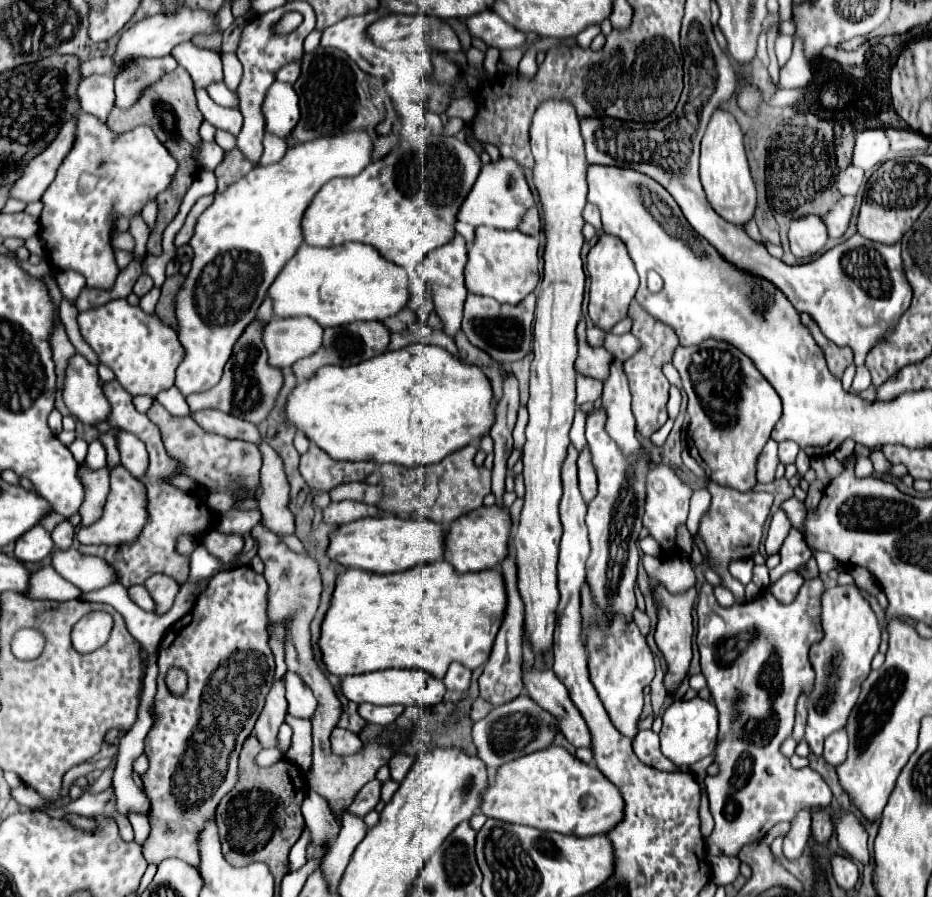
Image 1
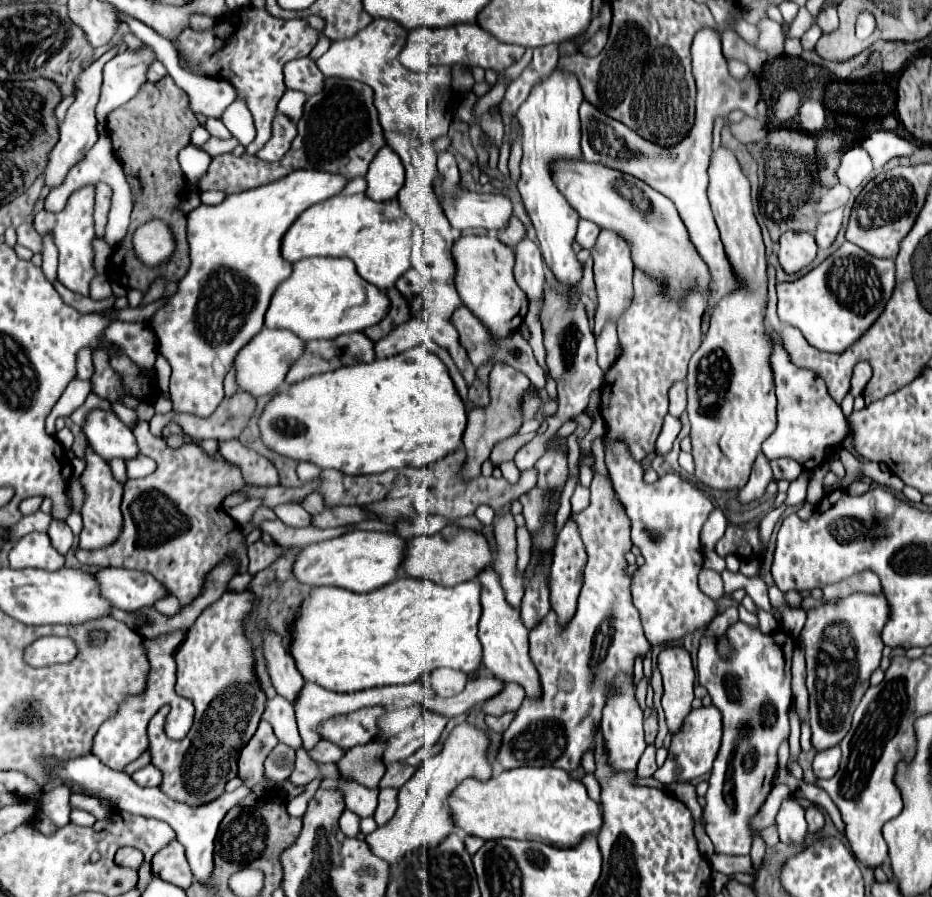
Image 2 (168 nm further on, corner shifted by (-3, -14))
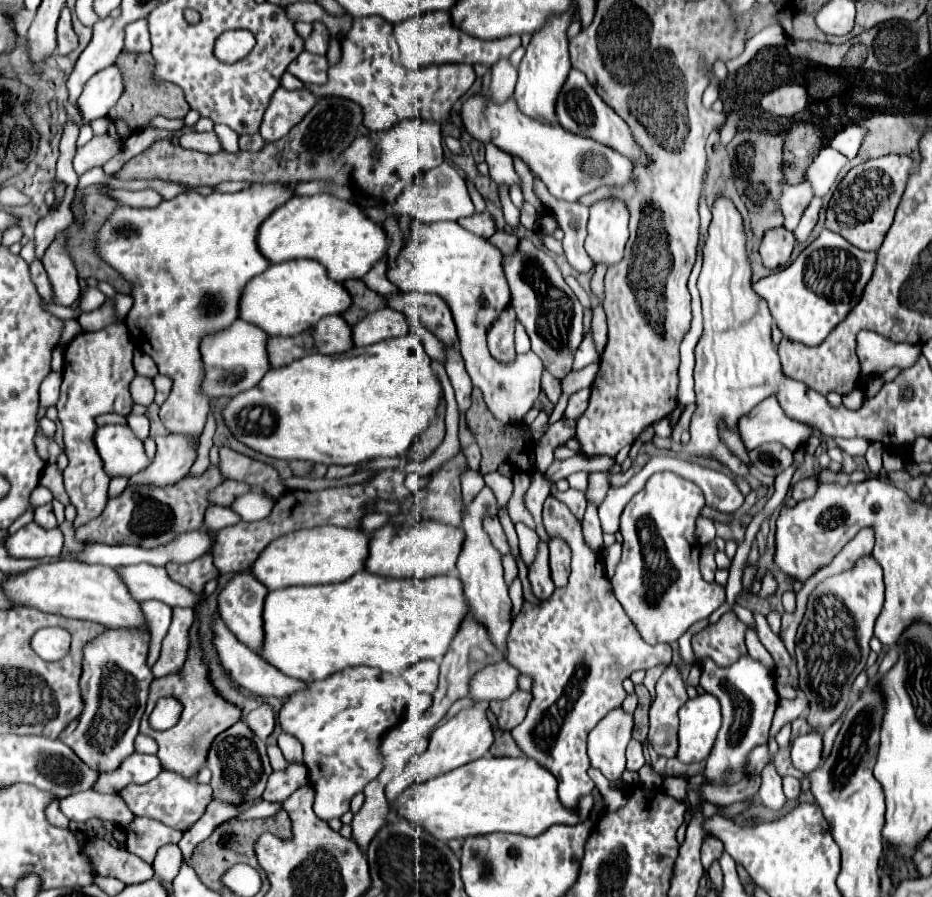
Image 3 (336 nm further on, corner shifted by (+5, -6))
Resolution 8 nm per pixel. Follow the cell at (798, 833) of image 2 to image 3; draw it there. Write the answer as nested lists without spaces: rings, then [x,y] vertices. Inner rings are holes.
[[[773,756],[771,760],[767,762],[767,766],[763,768],[761,772],[761,788],[759,788],[759,798],[761,802],[771,808],[771,810],[779,810],[785,806],[785,794],[783,794],[783,788],[781,788],[781,776],[777,774],[775,770],[775,764],[773,764]]]

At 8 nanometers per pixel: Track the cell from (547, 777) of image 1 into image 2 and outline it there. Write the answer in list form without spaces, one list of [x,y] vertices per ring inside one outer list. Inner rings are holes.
[[[513,768],[487,782],[467,778],[447,800],[455,818],[455,826],[483,840],[515,838],[537,840],[553,846],[573,848],[589,834],[597,834],[603,826],[601,806],[589,798],[587,788],[561,768]]]

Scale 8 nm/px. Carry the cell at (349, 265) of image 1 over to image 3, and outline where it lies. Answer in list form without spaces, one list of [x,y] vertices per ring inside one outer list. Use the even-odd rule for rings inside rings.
[[[297,260],[271,264],[265,272],[253,276],[239,298],[239,318],[265,330],[269,336],[293,336],[309,330],[325,314],[341,314],[351,306],[351,296],[343,284],[329,282],[325,268],[317,262]]]

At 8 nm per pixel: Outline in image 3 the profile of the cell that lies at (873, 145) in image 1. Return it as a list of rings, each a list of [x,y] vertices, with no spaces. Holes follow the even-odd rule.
[[[821,148],[811,166],[805,172],[805,182],[811,184],[813,196],[825,196],[835,190],[839,182],[839,172],[847,164],[847,158],[833,148]]]

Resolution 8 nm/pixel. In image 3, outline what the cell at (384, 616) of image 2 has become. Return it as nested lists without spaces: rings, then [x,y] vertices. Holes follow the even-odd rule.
[[[359,570],[355,572],[351,578],[347,578],[345,582],[337,582],[337,584],[321,584],[321,586],[289,586],[289,588],[279,588],[279,590],[271,590],[265,598],[263,604],[263,632],[265,632],[265,640],[259,648],[259,656],[263,660],[267,660],[271,666],[275,666],[277,670],[281,670],[283,674],[303,680],[303,682],[311,682],[311,680],[321,680],[327,678],[333,672],[341,672],[349,666],[375,666],[383,672],[389,674],[401,674],[403,670],[407,670],[409,666],[413,666],[419,660],[439,660],[445,656],[445,652],[449,650],[451,638],[457,632],[461,620],[467,614],[467,600],[463,596],[461,590],[461,580],[457,576],[433,576],[427,580],[397,580],[397,578],[383,578],[383,576],[375,576],[367,570]]]

